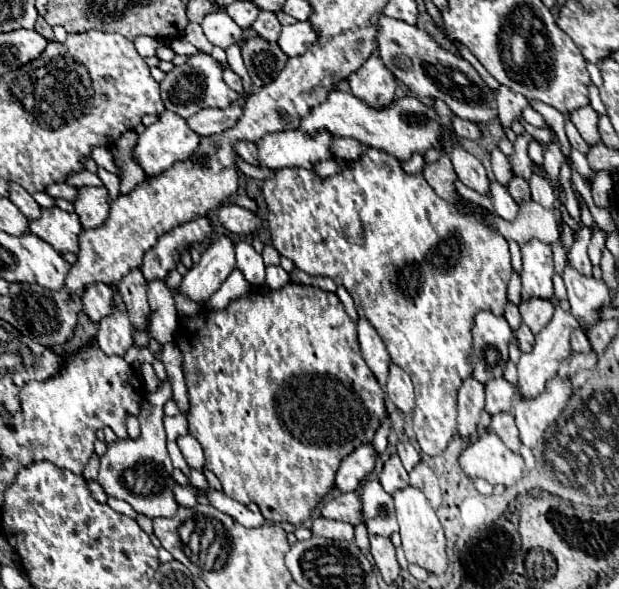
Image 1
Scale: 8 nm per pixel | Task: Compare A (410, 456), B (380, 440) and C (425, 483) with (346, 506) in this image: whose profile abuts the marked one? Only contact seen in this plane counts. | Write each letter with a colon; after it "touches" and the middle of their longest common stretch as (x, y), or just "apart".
A: apart
B: apart
C: apart

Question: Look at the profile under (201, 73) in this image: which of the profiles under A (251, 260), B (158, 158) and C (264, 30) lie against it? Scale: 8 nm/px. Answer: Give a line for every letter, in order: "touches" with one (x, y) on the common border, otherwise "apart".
A: apart
B: touches (176, 113)
C: apart

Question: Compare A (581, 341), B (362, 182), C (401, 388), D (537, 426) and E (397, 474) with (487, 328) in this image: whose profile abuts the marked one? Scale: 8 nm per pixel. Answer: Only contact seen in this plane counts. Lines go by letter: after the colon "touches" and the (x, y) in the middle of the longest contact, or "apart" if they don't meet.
A: apart
B: touches (472, 335)
C: apart
D: apart
E: apart

